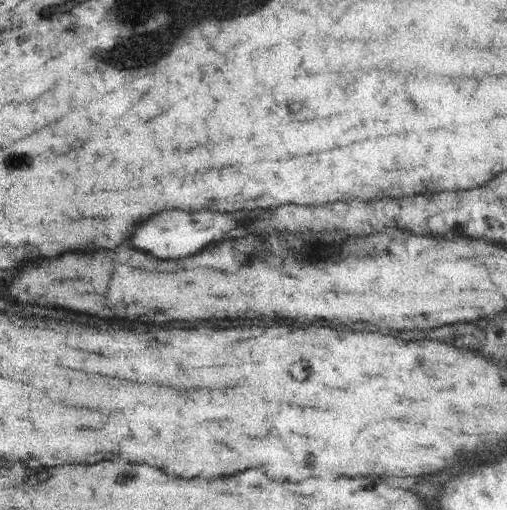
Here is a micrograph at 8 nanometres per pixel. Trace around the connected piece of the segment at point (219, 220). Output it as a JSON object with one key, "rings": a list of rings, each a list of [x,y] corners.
{"rings":[[[169,210],[169,212],[161,212],[159,216],[153,216],[153,220],[143,222],[135,230],[131,242],[135,244],[135,248],[139,248],[143,252],[153,252],[153,256],[157,256],[157,258],[165,258],[165,260],[187,258],[187,256],[195,254],[197,250],[205,248],[207,244],[211,244],[213,238],[217,240],[219,236],[233,230],[241,222],[239,216],[252,218],[251,214],[217,214],[217,212],[211,214],[211,212],[205,212],[205,210],[201,214],[199,212],[191,214],[191,212]]]}

